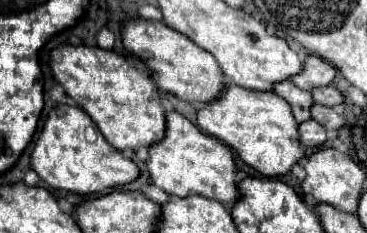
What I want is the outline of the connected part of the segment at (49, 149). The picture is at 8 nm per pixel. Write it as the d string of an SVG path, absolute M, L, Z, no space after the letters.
M58 104L56 110L48 114L46 124L50 126L46 126L46 130L38 136L30 164L48 186L76 194L104 194L106 188L132 182L138 176L136 164L110 146L88 114L84 114L78 106Z

